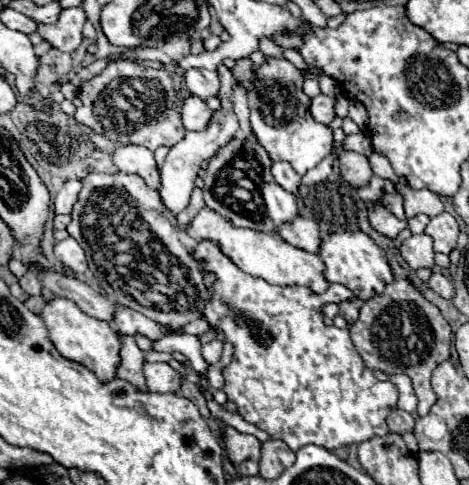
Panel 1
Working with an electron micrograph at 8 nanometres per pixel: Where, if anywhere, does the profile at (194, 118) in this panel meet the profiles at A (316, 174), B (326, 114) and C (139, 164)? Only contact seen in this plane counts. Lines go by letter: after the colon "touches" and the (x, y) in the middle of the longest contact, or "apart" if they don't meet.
A: apart
B: apart
C: apart

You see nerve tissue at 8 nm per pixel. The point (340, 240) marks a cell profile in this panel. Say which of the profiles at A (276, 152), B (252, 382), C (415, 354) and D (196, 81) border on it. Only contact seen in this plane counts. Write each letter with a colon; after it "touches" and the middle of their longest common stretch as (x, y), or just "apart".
A: apart
B: touches (346, 286)
C: touches (381, 293)
D: apart

